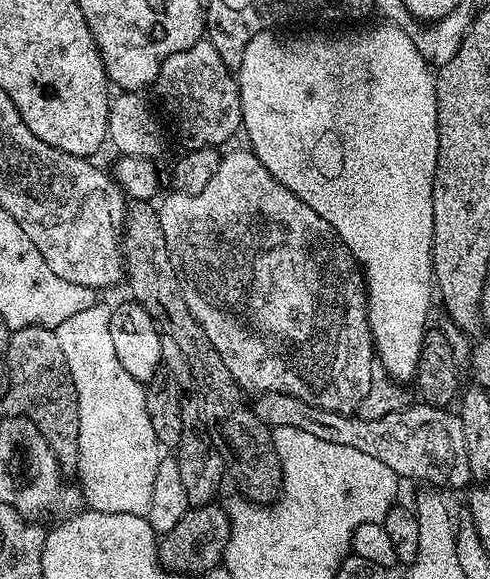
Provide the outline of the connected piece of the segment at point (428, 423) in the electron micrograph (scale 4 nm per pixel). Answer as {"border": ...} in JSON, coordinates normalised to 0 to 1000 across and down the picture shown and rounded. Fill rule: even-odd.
{"border":[[[537,677],[520,691],[527,693],[516,693],[514,703],[522,722],[531,722],[531,729],[549,732],[553,741],[604,736],[612,743],[629,743],[629,750],[645,750],[645,756],[661,756],[661,763],[694,763],[694,770],[720,770],[724,777],[784,798],[784,805],[792,805],[792,812],[806,815],[814,826],[829,827],[831,822],[837,829],[871,829],[878,834],[871,838],[894,846],[943,843],[951,834],[961,834],[955,770],[947,770],[947,736],[939,736],[933,710],[918,705],[892,705],[880,698],[845,694],[804,713],[747,725],[729,715],[671,712],[653,708],[645,701],[629,701],[629,694],[612,694],[612,687],[596,687],[578,677]]]}

